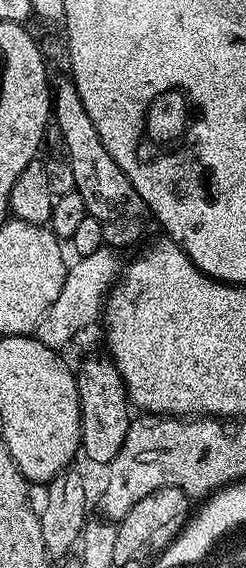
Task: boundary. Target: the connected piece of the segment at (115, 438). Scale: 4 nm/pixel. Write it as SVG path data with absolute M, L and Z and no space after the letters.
M104 354L86 357L81 362L80 368L75 369L75 374L80 403L80 446L83 455L88 455L96 464L107 466L118 454L118 450L122 450L122 442L126 442L126 430L133 421L133 417L128 416L128 408L130 409L128 389L125 388L124 380L120 377L120 371L116 369L116 365Z

